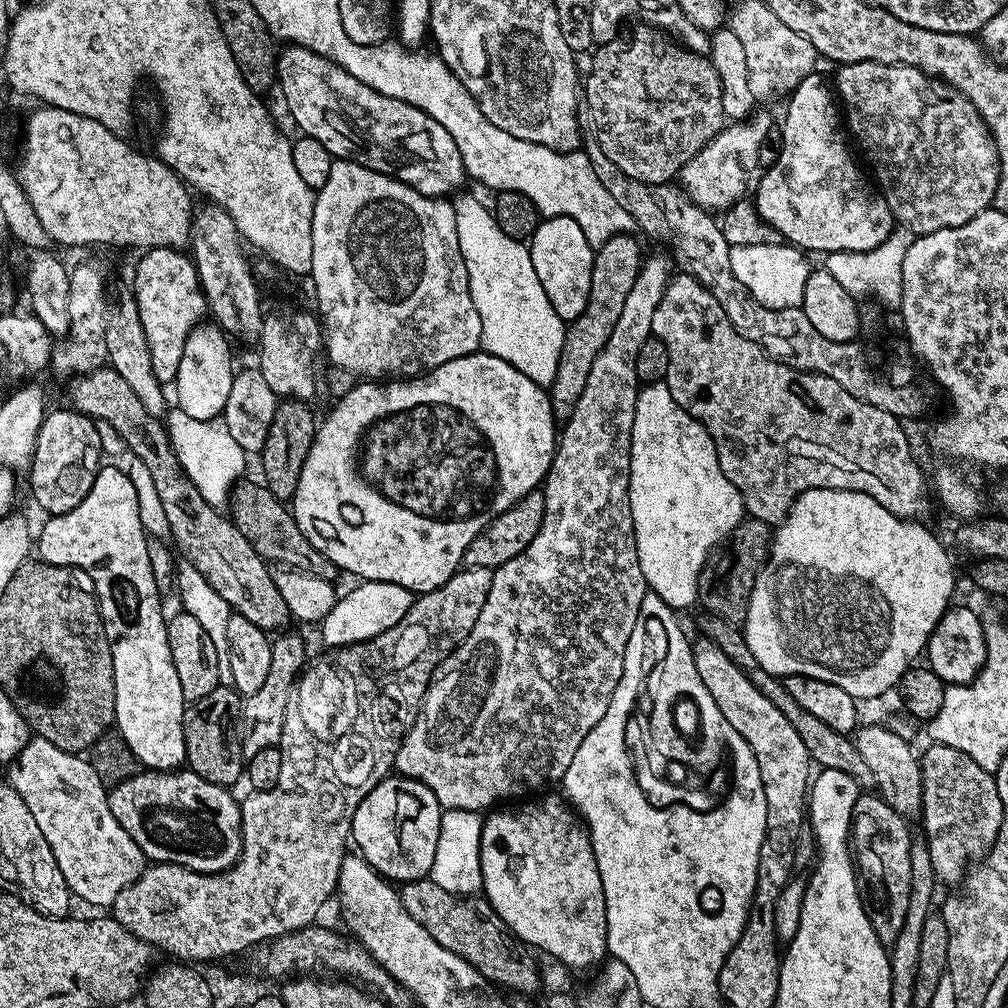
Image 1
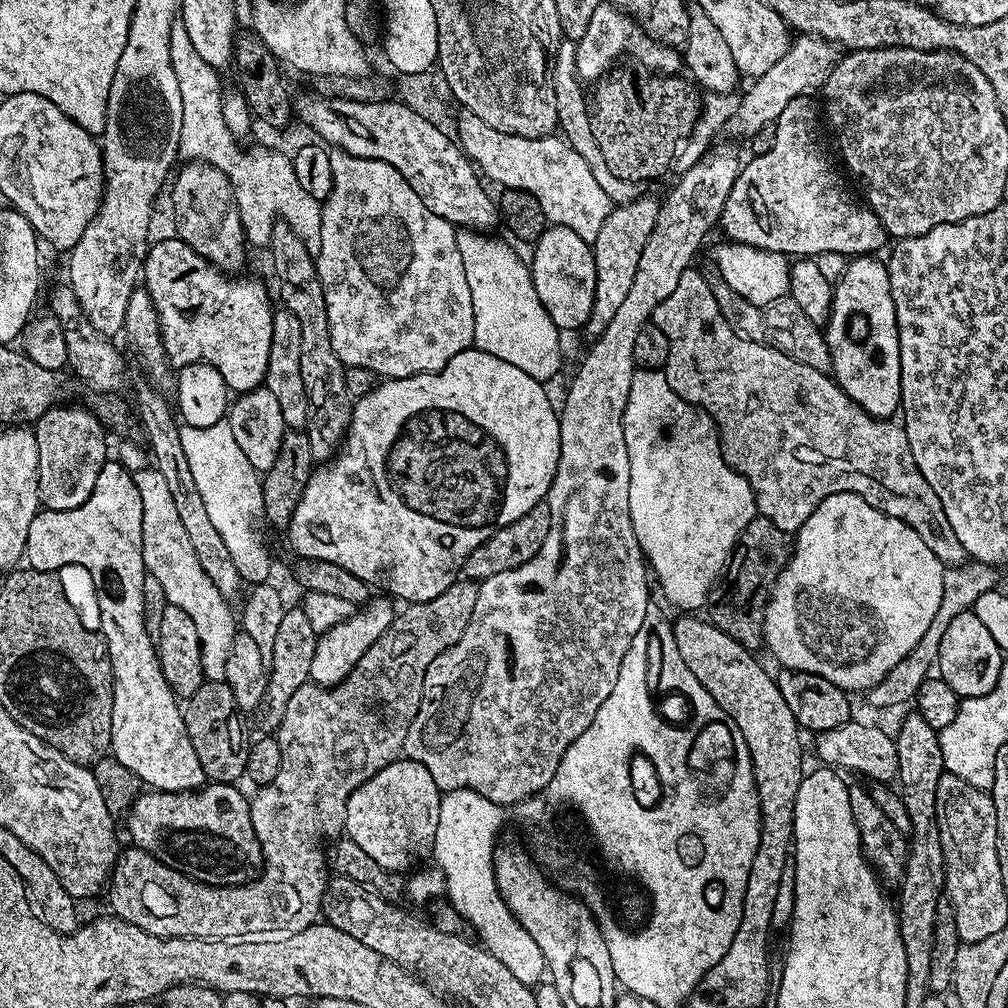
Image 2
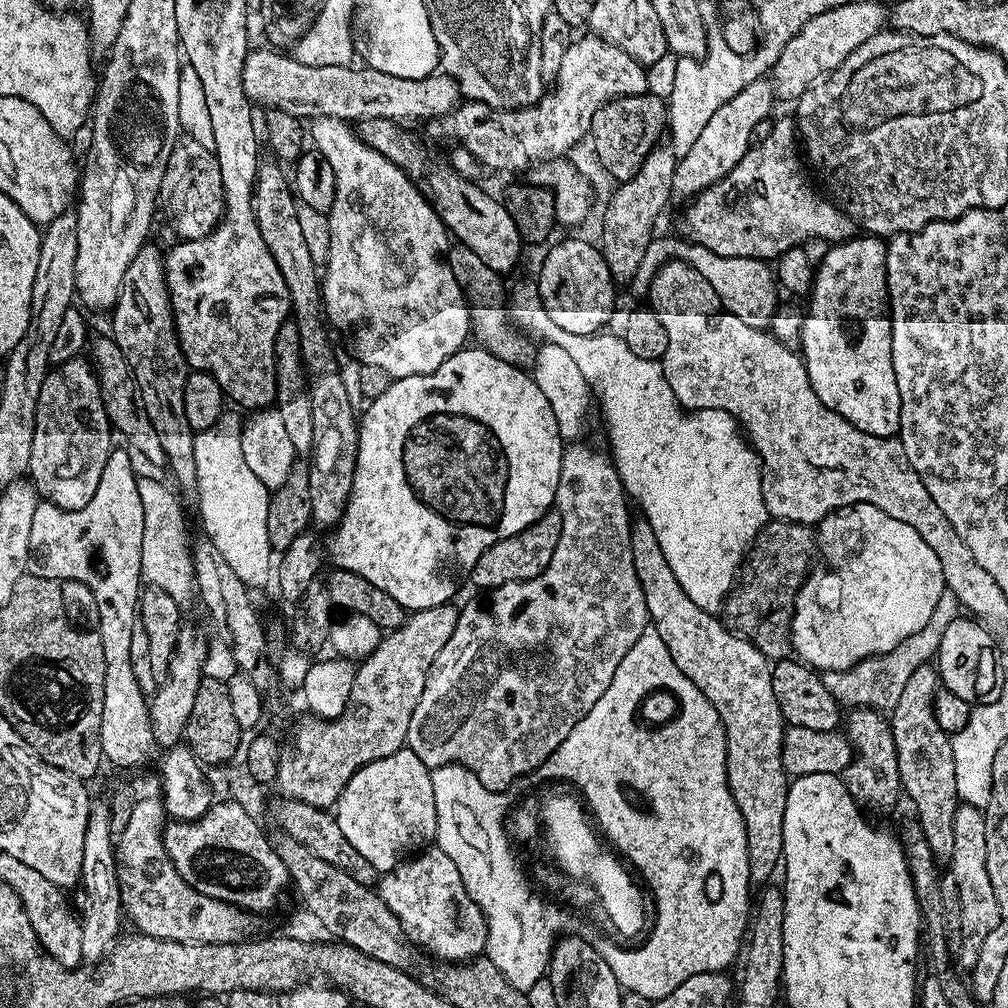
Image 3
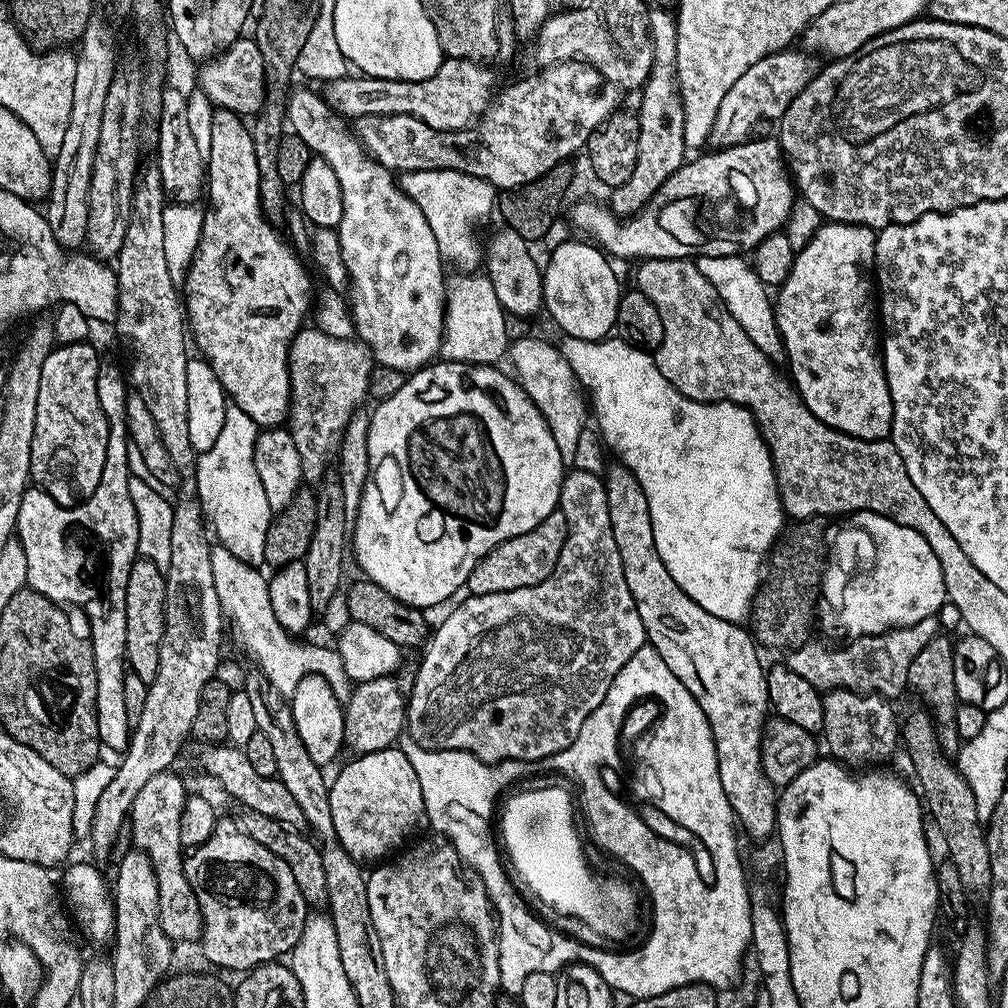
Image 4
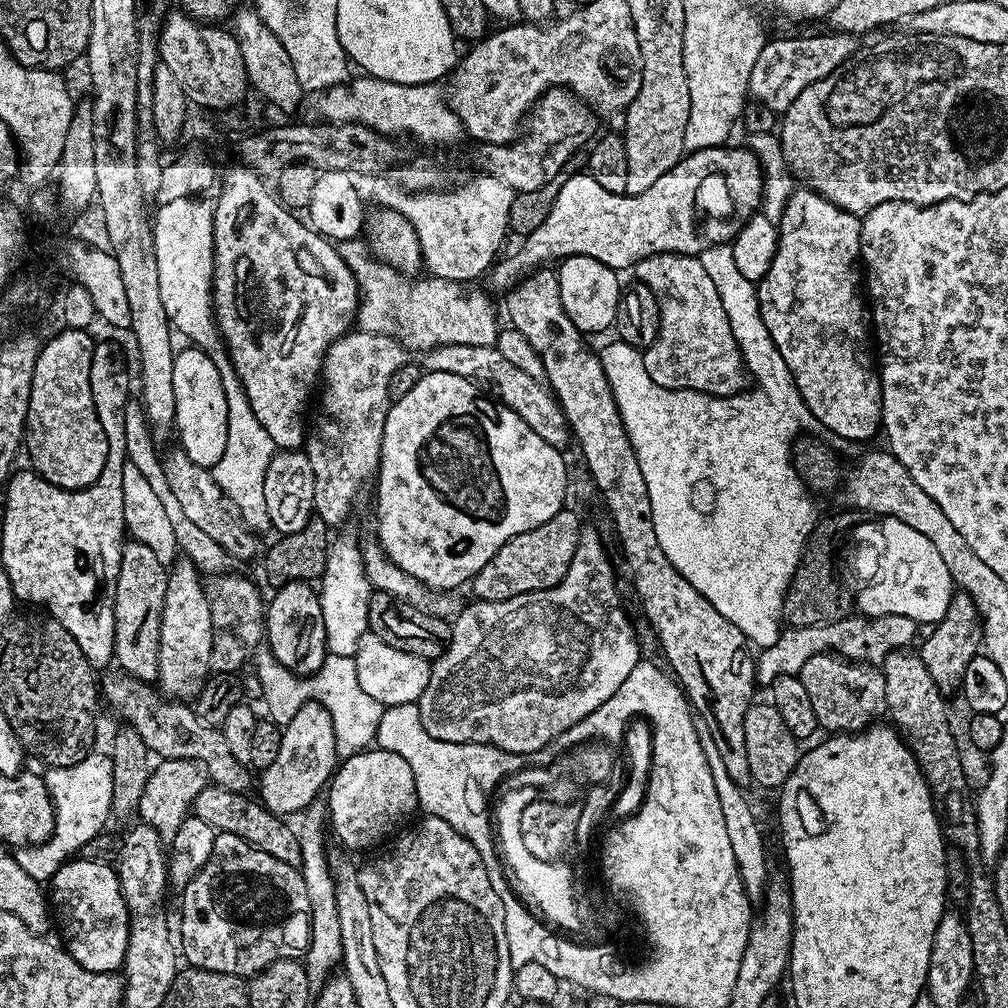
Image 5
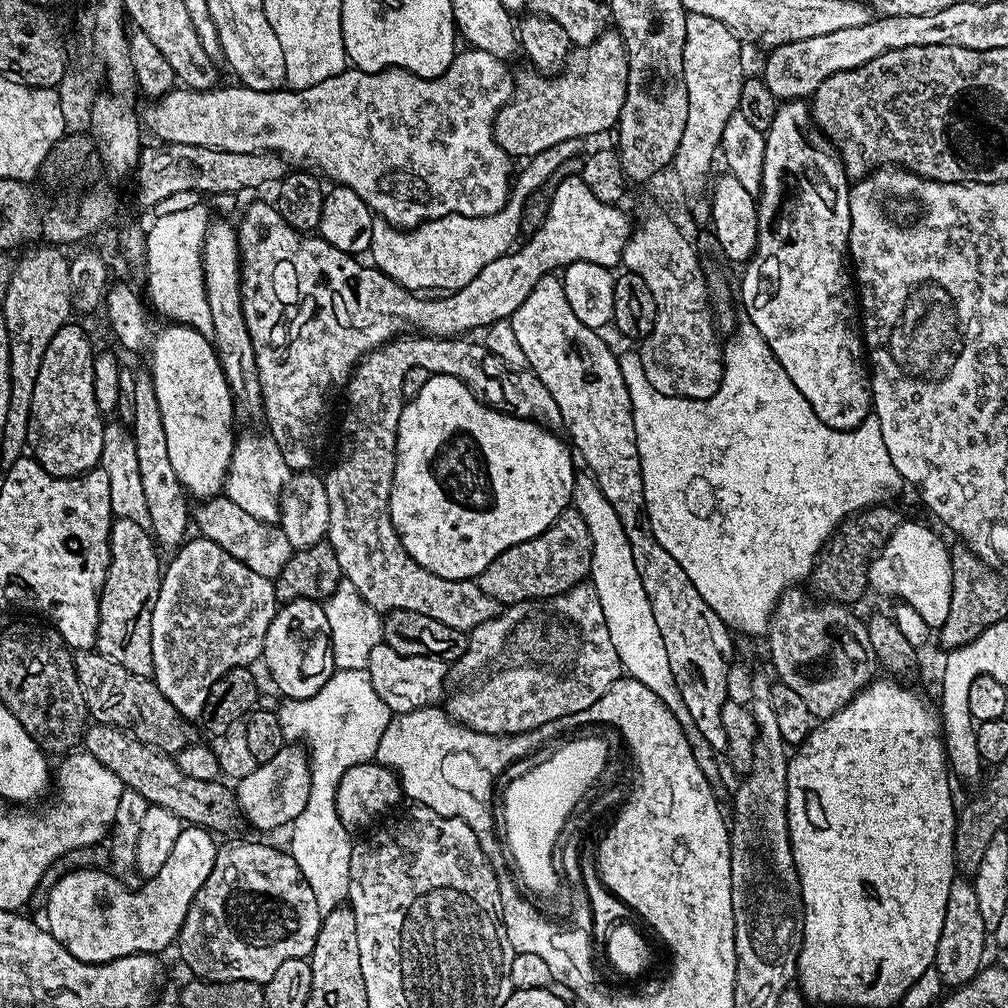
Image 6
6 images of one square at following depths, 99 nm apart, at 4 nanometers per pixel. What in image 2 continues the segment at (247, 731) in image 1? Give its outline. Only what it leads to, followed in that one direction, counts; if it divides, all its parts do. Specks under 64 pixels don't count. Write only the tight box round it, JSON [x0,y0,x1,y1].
[254,605,319,733]

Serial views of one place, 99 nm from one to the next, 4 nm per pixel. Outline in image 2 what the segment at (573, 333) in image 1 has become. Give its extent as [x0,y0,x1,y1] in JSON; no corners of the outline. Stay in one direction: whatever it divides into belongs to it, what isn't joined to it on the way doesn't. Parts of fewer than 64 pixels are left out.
[583,194,660,338]

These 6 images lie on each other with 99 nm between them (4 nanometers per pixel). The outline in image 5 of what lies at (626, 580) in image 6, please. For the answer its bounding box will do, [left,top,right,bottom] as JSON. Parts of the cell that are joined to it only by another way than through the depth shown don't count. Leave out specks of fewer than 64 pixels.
[700,734,770,902]

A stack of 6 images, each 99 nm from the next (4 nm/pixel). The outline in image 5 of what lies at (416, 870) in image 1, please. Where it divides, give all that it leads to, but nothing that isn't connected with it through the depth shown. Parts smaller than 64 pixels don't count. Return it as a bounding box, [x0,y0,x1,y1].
[326,746,418,848]

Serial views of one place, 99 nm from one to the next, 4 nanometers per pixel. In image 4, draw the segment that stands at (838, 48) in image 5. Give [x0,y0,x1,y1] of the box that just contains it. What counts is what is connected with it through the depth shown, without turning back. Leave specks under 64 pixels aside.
[710,51,818,149]

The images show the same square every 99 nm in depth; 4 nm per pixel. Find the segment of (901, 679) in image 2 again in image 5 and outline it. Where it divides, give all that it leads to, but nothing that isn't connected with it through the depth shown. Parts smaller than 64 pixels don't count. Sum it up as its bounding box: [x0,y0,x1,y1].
[754,614,920,686]

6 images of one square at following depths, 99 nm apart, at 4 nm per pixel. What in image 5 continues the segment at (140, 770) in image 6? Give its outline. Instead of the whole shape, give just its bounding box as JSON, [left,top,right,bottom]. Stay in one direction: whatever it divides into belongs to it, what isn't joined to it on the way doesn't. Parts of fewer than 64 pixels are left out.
[190,786,300,866]

